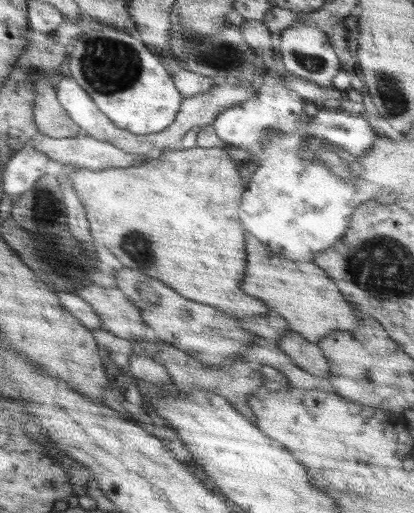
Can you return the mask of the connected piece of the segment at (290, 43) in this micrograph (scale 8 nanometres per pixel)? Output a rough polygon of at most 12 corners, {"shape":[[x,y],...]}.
{"shape":[[291,26],[279,50],[287,71],[331,88],[341,68],[327,34]]}

